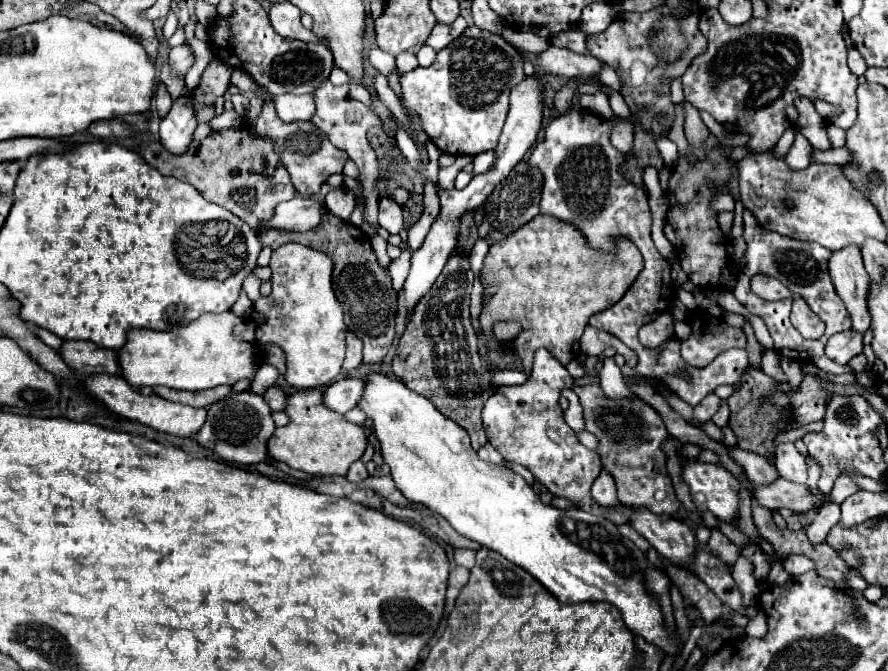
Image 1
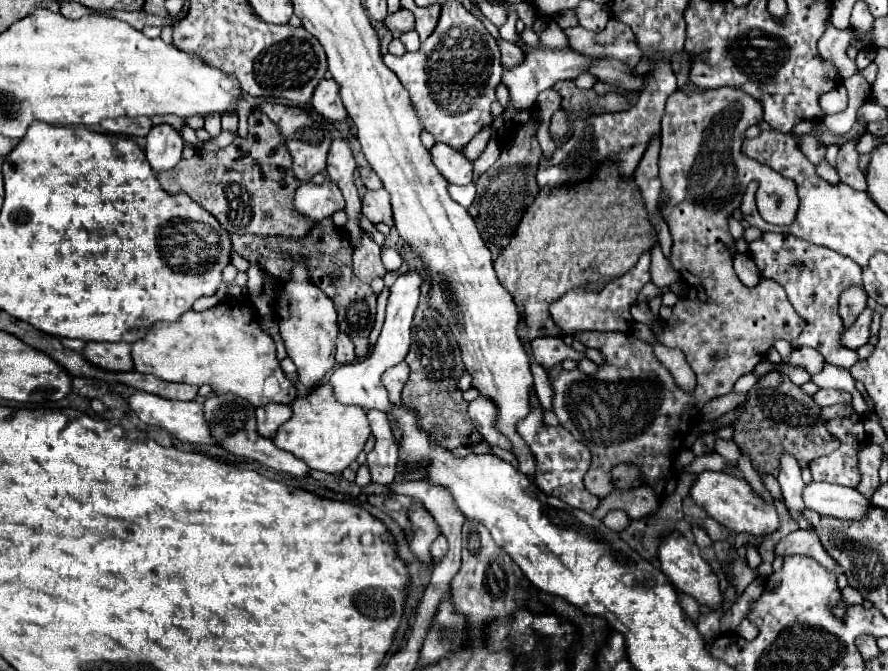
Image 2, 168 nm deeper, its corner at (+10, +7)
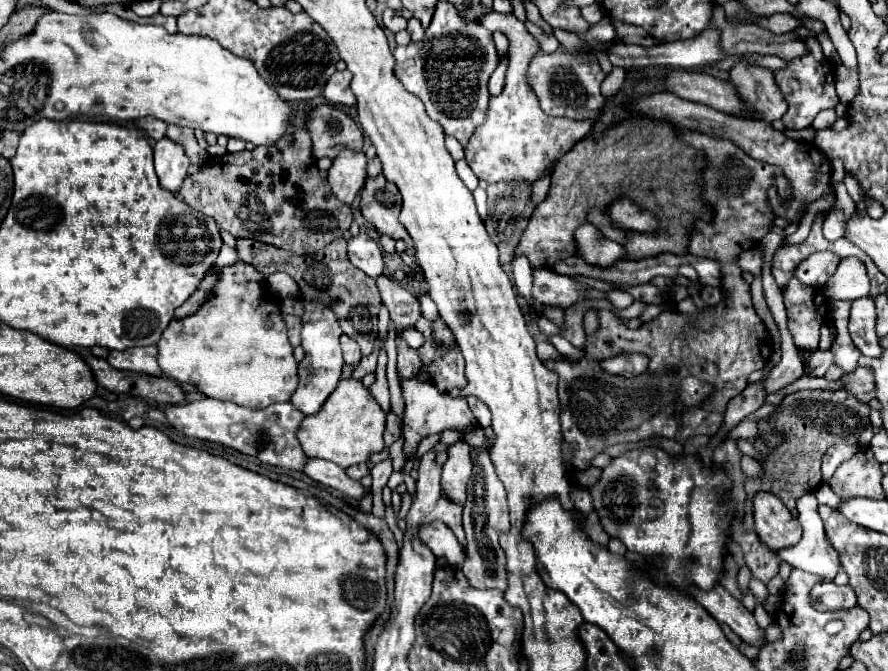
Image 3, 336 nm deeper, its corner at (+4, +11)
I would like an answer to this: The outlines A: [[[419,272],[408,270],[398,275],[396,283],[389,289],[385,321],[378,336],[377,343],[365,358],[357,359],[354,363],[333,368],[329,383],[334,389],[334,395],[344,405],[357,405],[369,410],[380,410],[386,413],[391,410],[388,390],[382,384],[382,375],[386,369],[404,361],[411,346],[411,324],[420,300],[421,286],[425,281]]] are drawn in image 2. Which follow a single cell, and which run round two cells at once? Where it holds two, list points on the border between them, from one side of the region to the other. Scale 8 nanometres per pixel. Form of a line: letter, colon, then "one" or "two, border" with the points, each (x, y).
A: one

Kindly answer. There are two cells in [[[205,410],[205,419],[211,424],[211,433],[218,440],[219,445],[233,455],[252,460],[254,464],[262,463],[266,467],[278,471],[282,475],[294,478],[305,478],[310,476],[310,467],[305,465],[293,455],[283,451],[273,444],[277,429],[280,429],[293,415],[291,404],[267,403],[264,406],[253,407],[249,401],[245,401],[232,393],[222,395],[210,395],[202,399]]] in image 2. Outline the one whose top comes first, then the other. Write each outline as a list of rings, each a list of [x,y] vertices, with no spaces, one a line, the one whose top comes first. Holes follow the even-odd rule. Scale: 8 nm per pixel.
[[[232,393],[222,395],[210,395],[202,399],[205,410],[205,419],[211,424],[211,433],[218,440],[219,445],[233,455],[241,456],[252,460],[254,464],[262,463],[266,467],[273,469],[274,473],[278,471],[282,475],[292,476],[294,478],[305,478],[310,476],[310,467],[305,465],[293,455],[293,453],[283,451],[273,444],[273,440],[262,437],[257,433],[255,407]]]
[[[267,403],[255,408],[256,429],[262,437],[273,440],[280,429],[293,415],[291,404]]]

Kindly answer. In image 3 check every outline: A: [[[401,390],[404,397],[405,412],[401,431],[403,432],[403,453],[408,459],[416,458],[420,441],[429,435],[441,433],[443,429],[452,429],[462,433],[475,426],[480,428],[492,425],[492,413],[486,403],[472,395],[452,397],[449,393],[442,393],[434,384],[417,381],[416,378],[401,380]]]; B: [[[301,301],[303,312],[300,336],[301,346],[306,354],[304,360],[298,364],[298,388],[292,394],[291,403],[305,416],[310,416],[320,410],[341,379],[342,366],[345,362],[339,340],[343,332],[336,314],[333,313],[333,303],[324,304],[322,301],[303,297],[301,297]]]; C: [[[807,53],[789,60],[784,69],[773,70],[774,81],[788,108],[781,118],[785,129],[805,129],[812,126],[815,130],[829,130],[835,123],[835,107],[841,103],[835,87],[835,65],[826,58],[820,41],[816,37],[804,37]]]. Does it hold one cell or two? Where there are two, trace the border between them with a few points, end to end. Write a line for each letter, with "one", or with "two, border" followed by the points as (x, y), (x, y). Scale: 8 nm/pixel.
A: two, border (467, 396), (467, 405), (478, 424)
B: one
C: two, border (834, 109), (825, 108), (822, 110), (813, 119), (812, 125)

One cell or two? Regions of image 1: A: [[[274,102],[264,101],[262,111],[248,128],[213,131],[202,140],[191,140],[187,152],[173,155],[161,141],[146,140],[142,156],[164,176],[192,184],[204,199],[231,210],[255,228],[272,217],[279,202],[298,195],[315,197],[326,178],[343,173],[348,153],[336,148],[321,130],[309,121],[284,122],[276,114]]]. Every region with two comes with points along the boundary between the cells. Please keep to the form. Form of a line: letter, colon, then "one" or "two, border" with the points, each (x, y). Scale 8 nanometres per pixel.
A: two, border (247, 128), (246, 131), (251, 136), (264, 136), (270, 142), (297, 192)

